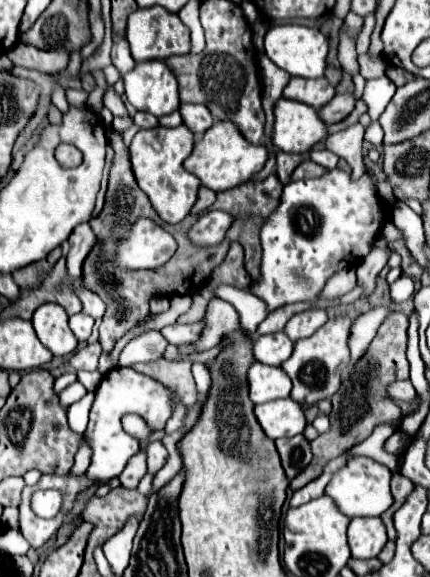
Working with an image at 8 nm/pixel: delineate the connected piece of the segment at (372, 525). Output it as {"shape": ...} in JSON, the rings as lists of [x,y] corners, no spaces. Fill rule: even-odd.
{"shape":[[[352,518],[348,528],[348,544],[352,558],[376,558],[386,544],[386,528],[380,518]]]}

